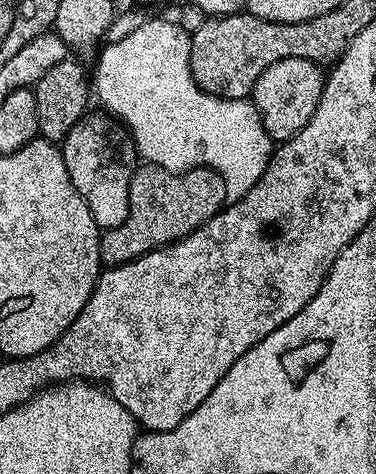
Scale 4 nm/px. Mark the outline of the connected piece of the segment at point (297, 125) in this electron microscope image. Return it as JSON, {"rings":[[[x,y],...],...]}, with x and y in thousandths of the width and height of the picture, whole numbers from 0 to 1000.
{"rings":[[[750,122],[729,131],[707,148],[697,148],[697,165],[670,184],[668,213],[678,219],[726,297],[753,300],[793,283],[814,257],[846,232],[846,215],[856,207],[856,190],[867,152],[854,137],[814,122]]]}

